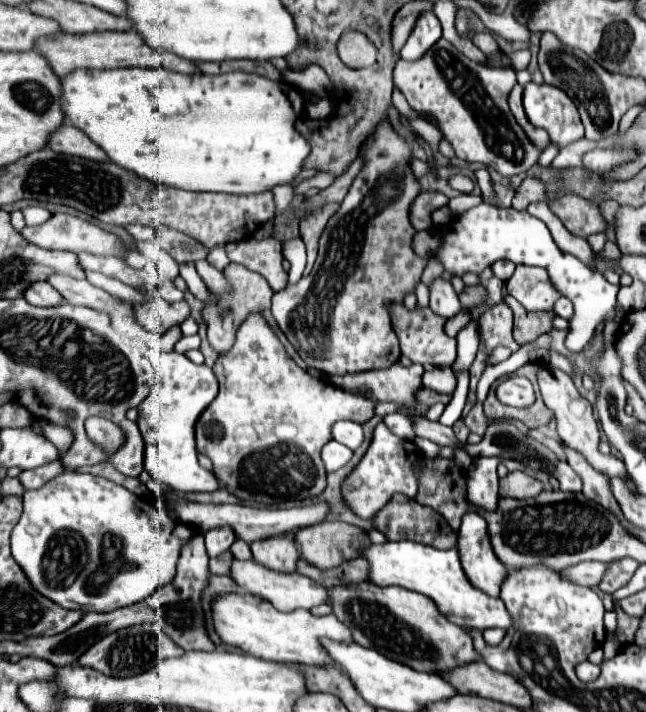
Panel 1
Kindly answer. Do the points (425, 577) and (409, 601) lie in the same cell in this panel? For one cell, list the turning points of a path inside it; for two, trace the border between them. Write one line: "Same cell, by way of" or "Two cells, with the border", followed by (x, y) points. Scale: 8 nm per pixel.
Two cells, with the border (374, 584), (383, 587), (401, 586), (406, 588), (406, 590), (419, 592), (421, 595), (432, 599), (433, 603), (437, 604), (440, 612), (446, 618)

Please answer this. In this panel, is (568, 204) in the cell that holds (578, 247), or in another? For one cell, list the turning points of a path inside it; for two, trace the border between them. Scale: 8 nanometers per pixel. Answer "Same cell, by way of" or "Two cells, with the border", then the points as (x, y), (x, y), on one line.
Two cells, with the border (546, 202), (551, 211), (562, 221), (568, 232), (587, 239)

